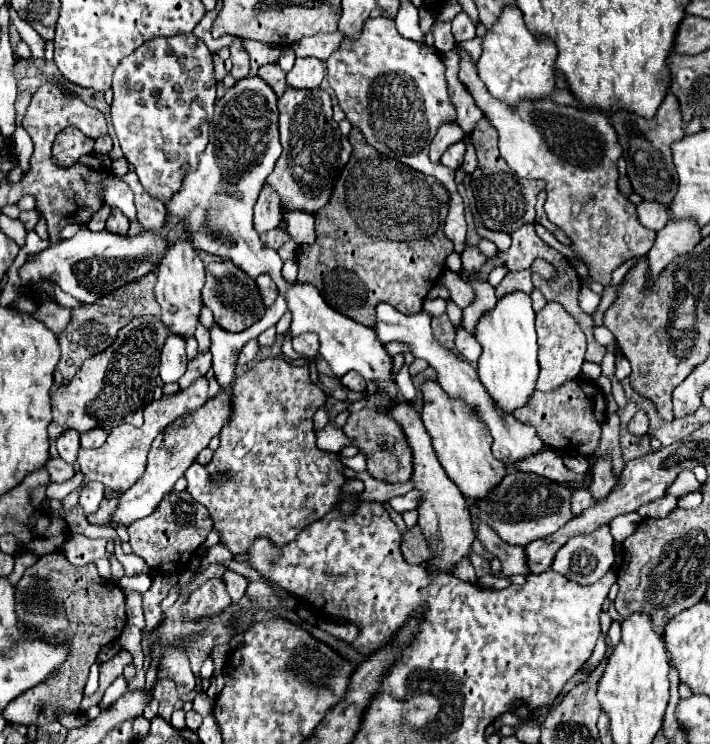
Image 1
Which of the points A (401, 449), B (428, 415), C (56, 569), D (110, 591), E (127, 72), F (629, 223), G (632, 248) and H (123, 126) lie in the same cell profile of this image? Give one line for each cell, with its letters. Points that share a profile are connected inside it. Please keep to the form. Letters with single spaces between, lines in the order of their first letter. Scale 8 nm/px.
A
B
C D
E H
F G

